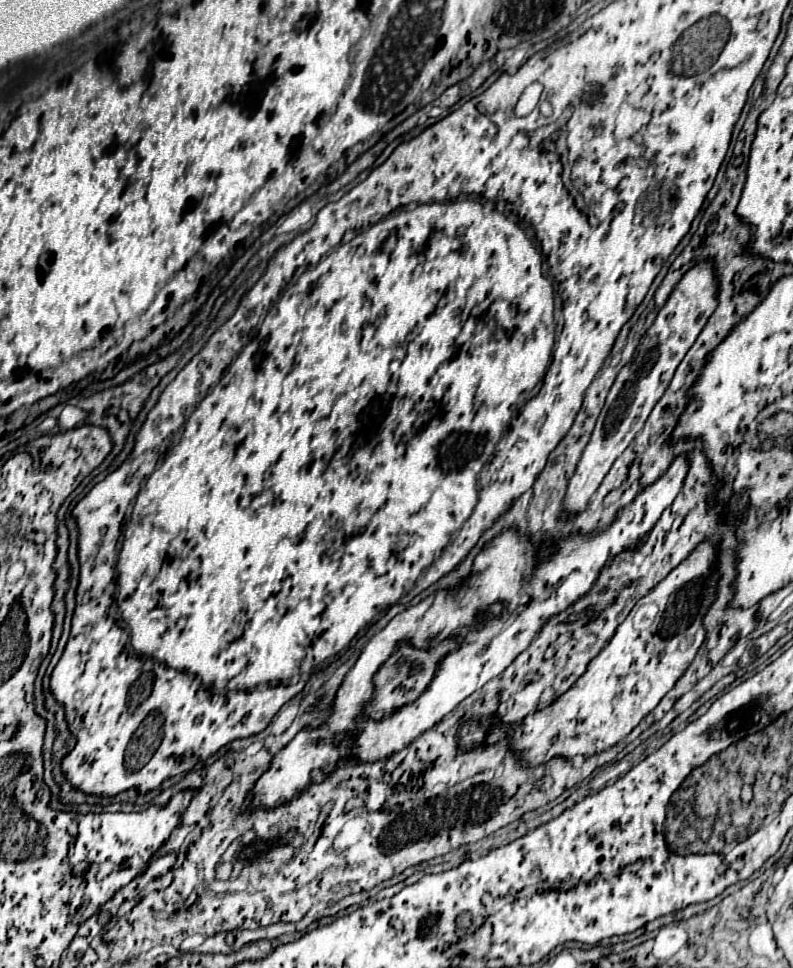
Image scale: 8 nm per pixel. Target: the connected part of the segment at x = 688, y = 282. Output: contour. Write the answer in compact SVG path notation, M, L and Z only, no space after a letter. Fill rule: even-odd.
M700 262L694 268L690 268L678 286L674 288L672 296L664 304L664 308L658 312L652 328L642 336L636 356L630 364L626 364L608 398L602 408L602 414L596 422L596 428L592 432L592 438L578 462L578 468L574 476L570 478L568 492L564 498L564 512L568 516L574 516L576 512L582 512L588 504L588 498L596 492L602 478L614 464L614 460L628 448L628 444L634 440L638 430L644 426L650 410L654 404L662 398L664 390L668 388L676 366L684 358L684 354L690 350L702 328L706 326L706 320L712 316L716 308L716 278L714 278L714 266L712 262Z

